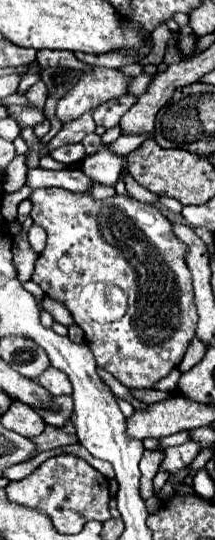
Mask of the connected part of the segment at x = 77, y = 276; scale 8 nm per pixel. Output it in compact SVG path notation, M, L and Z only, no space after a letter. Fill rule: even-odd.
M39 189L31 197L33 211L31 217L35 225L47 231L47 247L37 257L33 281L41 289L67 305L75 323L85 331L85 341L91 347L97 365L115 375L125 387L153 387L161 377L165 377L173 367L177 367L187 351L191 337L195 335L195 323L199 319L193 301L191 271L185 261L187 245L177 239L173 223L153 205L141 203L131 195L111 195L107 199L93 199L87 195L75 195L73 191ZM95 285L119 287L127 295L127 311L119 319L117 315L95 317Z

